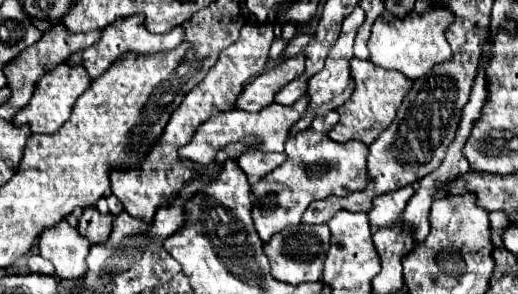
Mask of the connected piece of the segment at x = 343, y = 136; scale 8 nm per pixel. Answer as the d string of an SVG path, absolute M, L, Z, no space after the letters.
M353 57L351 69L353 69L353 79L357 81L357 89L353 91L353 97L349 101L345 101L345 105L341 105L341 109L337 109L341 119L329 131L329 137L337 143L345 143L349 139L355 139L365 145L371 145L379 137L379 133L391 125L401 101L405 99L405 95L413 87L413 81L407 79L405 75L401 75L397 71L385 71L379 67L371 67L369 75L363 81L363 67L365 67L365 61Z

